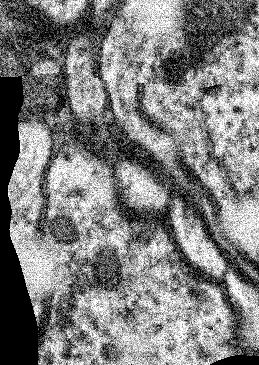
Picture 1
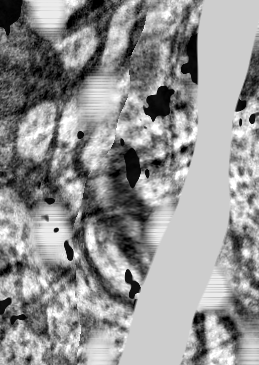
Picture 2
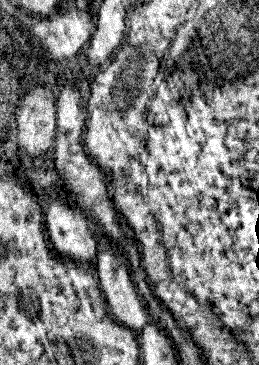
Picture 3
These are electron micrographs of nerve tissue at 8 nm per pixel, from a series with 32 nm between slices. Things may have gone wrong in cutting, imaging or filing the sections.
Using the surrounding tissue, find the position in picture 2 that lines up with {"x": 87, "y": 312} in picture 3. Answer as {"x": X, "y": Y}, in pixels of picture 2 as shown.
{"x": 83, "y": 286}

